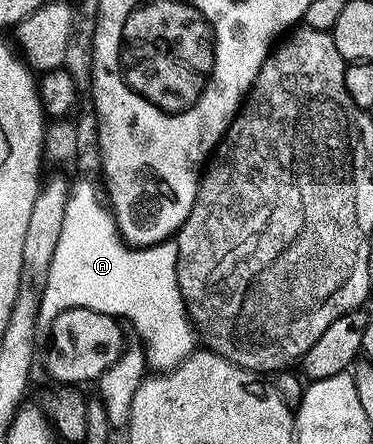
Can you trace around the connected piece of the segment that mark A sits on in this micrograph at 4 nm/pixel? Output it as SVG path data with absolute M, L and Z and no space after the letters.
M80 180L75 184L76 182L70 188L62 234L58 238L48 277L40 293L39 323L44 326L51 325L55 316L59 312L65 312L67 308L89 308L121 321L129 320L133 330L137 332L133 333L143 344L147 367L160 374L171 372L198 348L197 333L188 318L188 311L184 308L178 290L175 239L166 240L152 248L133 248L125 244L116 229L116 219L113 218L107 203L101 197L100 200L96 197L95 186L88 180Z

